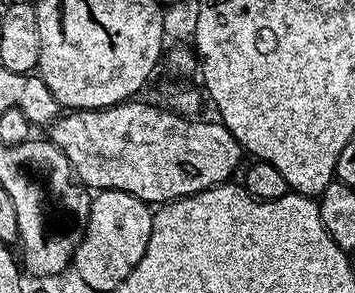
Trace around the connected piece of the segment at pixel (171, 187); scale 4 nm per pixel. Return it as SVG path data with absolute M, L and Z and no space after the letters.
M139 100L123 101L119 105L110 105L107 109L77 109L67 111L51 122L49 126L49 132L51 132L49 133L49 140L63 152L65 159L69 159L72 174L78 177L87 186L88 190L116 189L117 191L125 191L129 195L133 195L137 199L148 203L166 203L176 201L182 197L188 197L194 193L200 193L206 189L212 189L214 185L230 182L234 178L231 176L234 175L235 168L237 168L236 173L240 168L239 160L245 157L245 150L239 146L237 139L233 139L231 132L222 123L215 119L212 119L212 121L199 121L200 119L183 117L180 113L172 113L166 107L160 107L158 104L156 104L157 106L146 105L145 102Z

